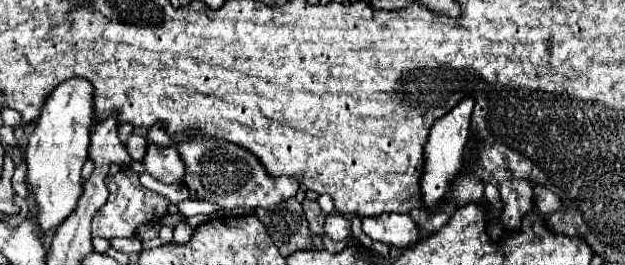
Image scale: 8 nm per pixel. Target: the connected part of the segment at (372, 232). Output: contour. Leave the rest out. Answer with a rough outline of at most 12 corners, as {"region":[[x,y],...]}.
{"region":[[408,213],[364,217],[370,239],[408,247],[422,237]]}

